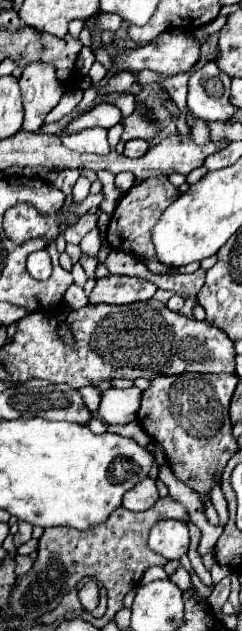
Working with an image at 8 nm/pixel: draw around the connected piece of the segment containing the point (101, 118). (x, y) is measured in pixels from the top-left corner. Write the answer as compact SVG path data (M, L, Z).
M99 104L95 106L91 112L75 118L65 132L79 132L83 128L91 128L91 126L101 126L101 128L111 128L115 124L119 124L121 120L121 110L115 104Z

